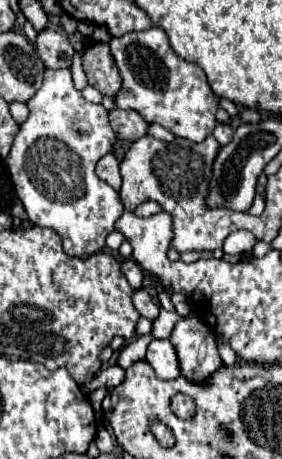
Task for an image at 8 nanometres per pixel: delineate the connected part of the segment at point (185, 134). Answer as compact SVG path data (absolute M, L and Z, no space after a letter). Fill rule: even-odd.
M159 27L113 37L109 47L123 77L123 87L115 99L117 107L135 109L147 123L159 123L175 137L195 143L213 133L217 97L207 85L203 69L197 63L179 59Z

